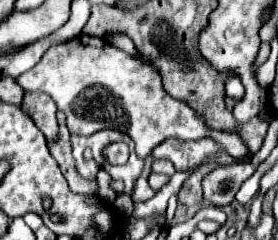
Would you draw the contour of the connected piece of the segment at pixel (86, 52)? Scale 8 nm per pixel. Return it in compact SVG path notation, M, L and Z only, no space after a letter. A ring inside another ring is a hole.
M79 35L61 45L53 45L41 57L41 61L27 73L23 73L17 83L25 91L43 91L55 103L57 109L65 113L65 125L71 135L93 135L101 129L117 129L127 133L135 143L135 153L139 159L151 155L151 151L169 137L177 139L201 139L211 137L223 145L231 157L247 157L249 147L235 131L215 131L205 123L195 109L185 101L173 99L163 91L159 71L153 65L135 61L135 57L125 51L107 45L101 37Z

